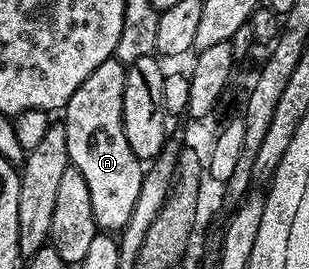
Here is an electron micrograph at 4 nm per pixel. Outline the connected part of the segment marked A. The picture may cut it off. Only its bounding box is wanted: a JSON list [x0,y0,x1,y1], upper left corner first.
[62,57,145,233]

